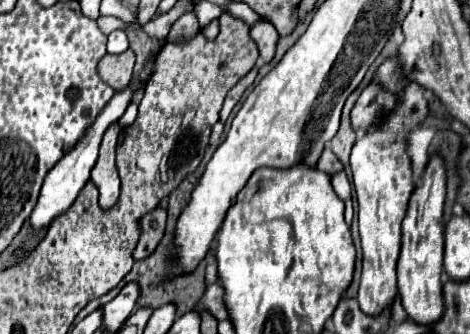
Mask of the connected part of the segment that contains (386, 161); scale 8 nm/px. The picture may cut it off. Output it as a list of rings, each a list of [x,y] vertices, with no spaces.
[[[396,58],[386,60],[378,72],[376,80],[386,80],[386,88],[394,88],[394,92],[402,92],[402,108],[382,124],[376,132],[368,132],[360,138],[350,156],[352,180],[358,198],[358,222],[360,222],[360,238],[362,238],[362,278],[360,278],[360,292],[358,304],[360,310],[368,316],[378,316],[386,308],[392,308],[394,298],[398,294],[396,284],[396,262],[400,256],[400,240],[402,240],[402,220],[408,210],[408,200],[414,190],[412,182],[412,162],[406,152],[406,130],[416,128],[428,114],[428,102],[424,98],[424,88],[418,84],[402,84]]]

